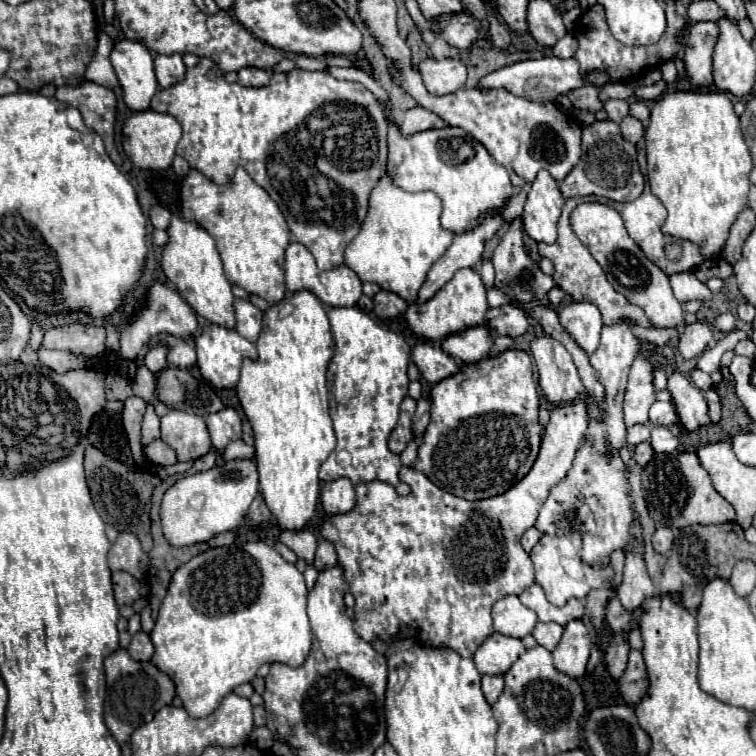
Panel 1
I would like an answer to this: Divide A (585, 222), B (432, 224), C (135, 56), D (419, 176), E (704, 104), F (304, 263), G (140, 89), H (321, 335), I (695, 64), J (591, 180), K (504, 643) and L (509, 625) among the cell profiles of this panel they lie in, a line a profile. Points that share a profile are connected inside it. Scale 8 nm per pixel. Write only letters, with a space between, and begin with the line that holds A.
A
B
C G
D
E
F
H
I
J
K
L

